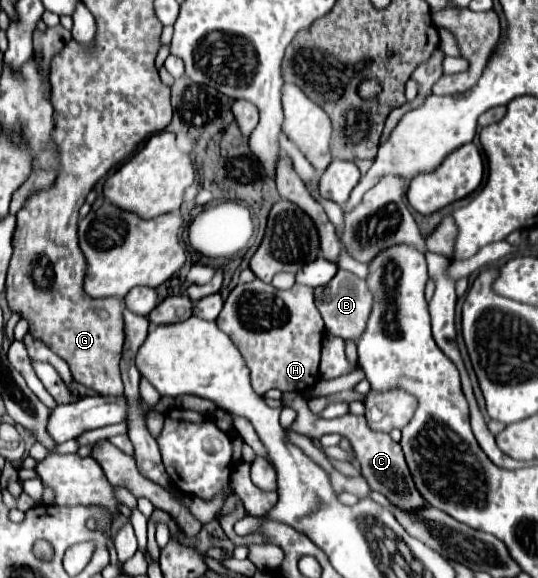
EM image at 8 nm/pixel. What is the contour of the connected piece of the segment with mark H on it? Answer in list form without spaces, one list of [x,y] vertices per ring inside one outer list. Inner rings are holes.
[[[261,279],[239,283],[229,293],[217,325],[245,357],[245,363],[251,369],[251,385],[259,395],[265,395],[269,389],[303,393],[319,381],[325,327],[313,303],[311,287],[295,283],[291,289],[279,291]]]

